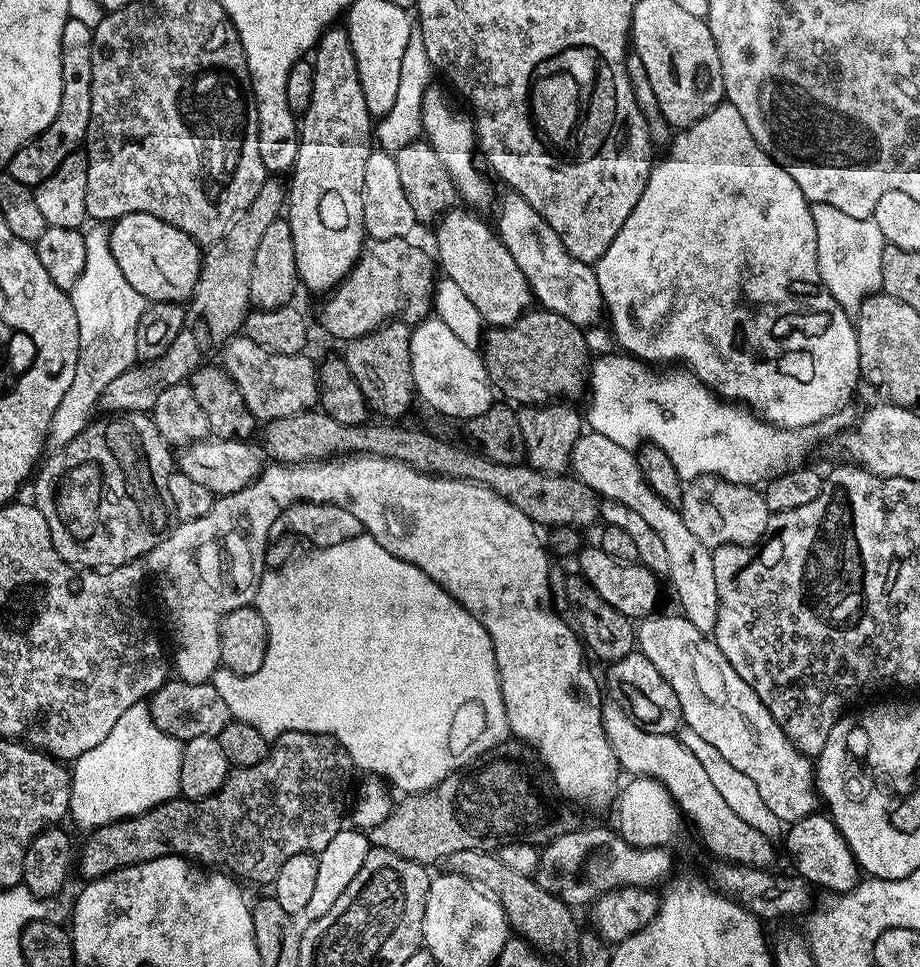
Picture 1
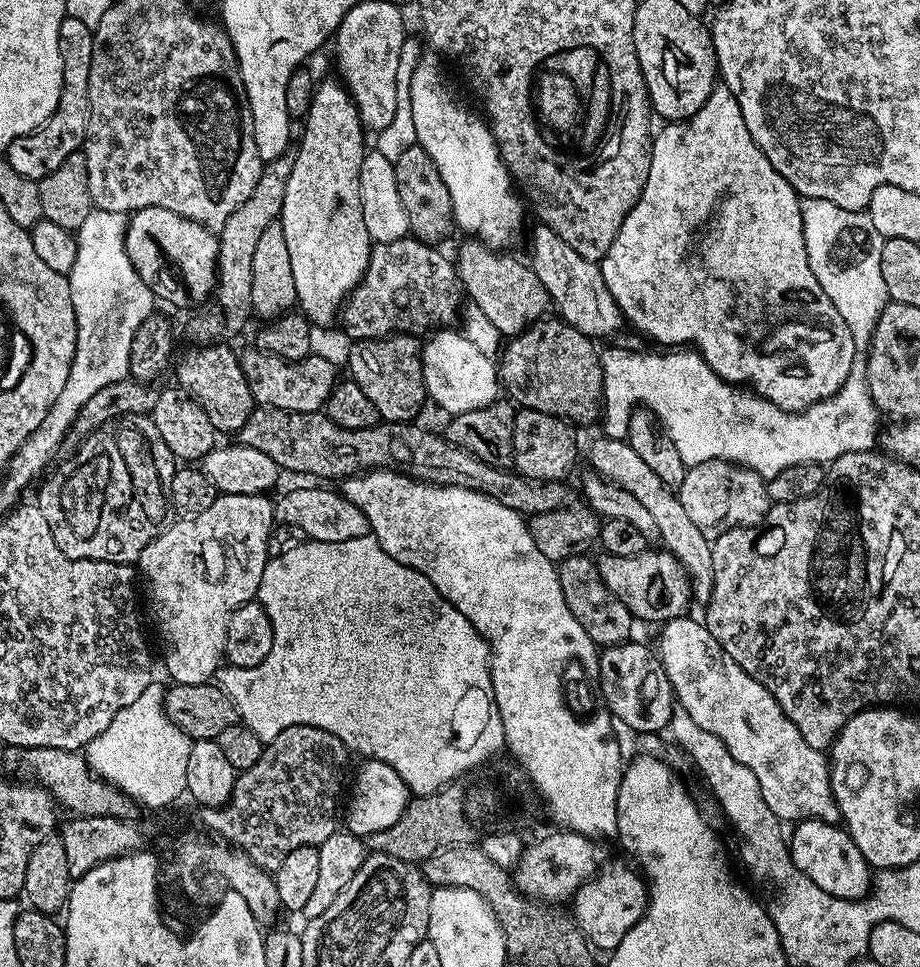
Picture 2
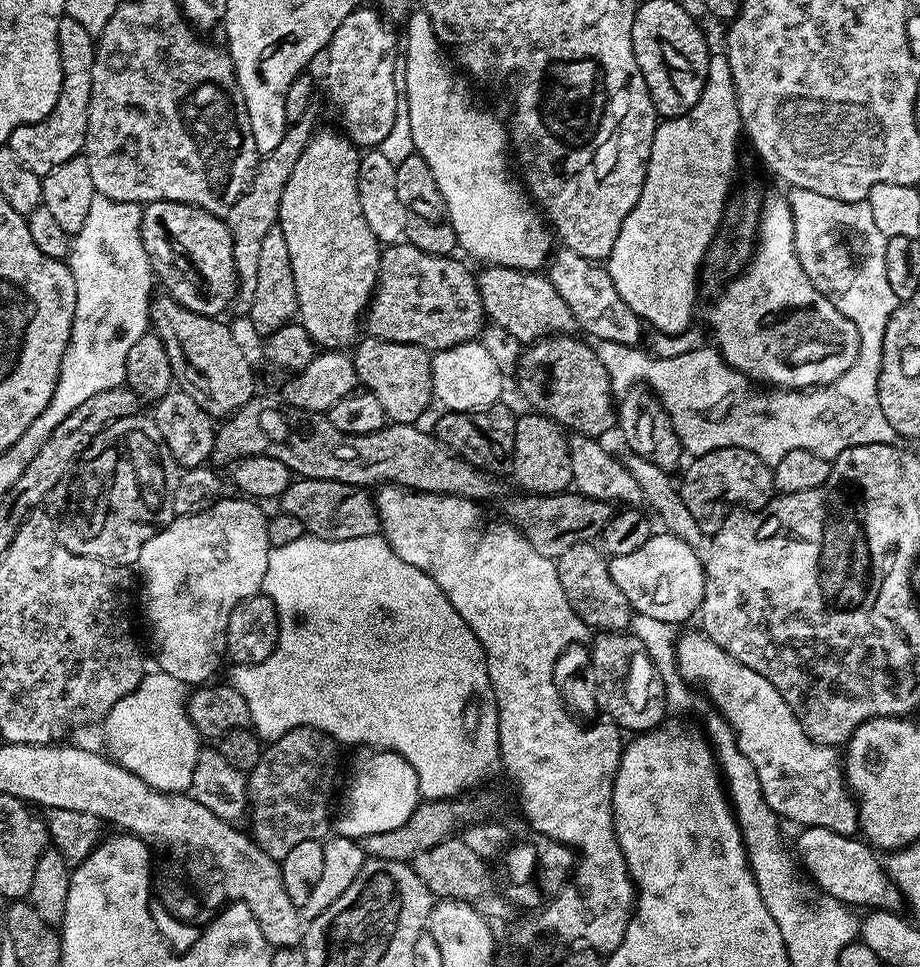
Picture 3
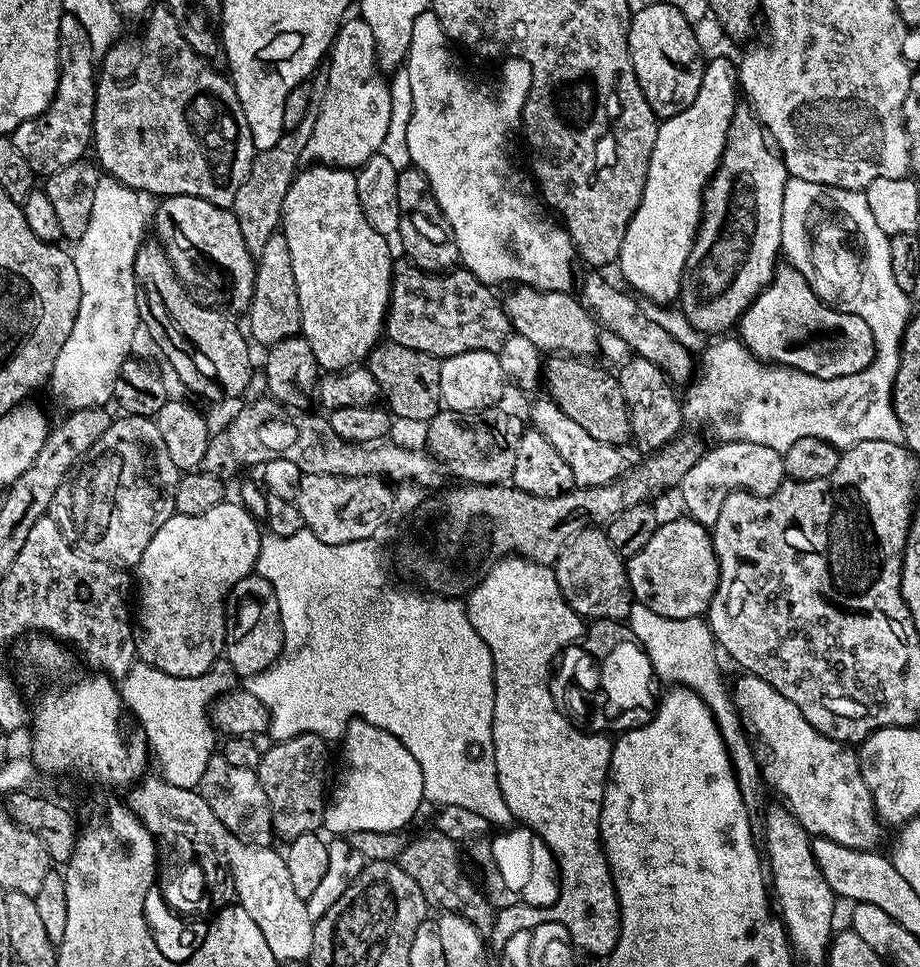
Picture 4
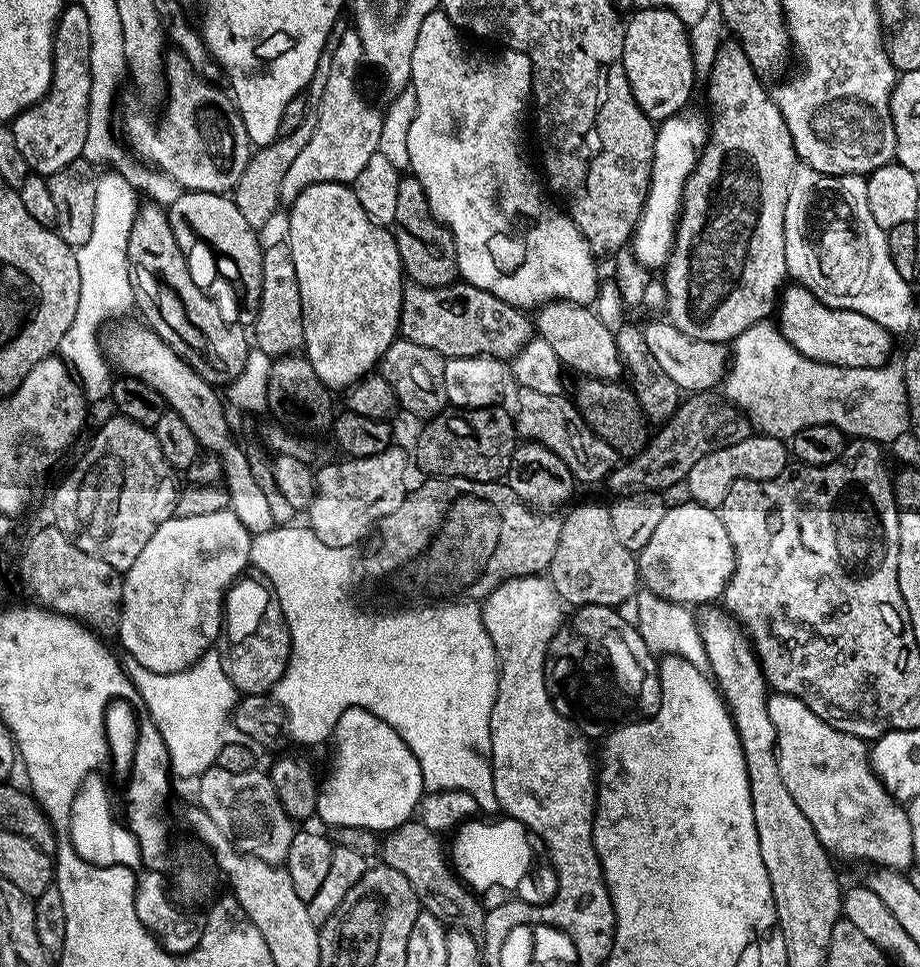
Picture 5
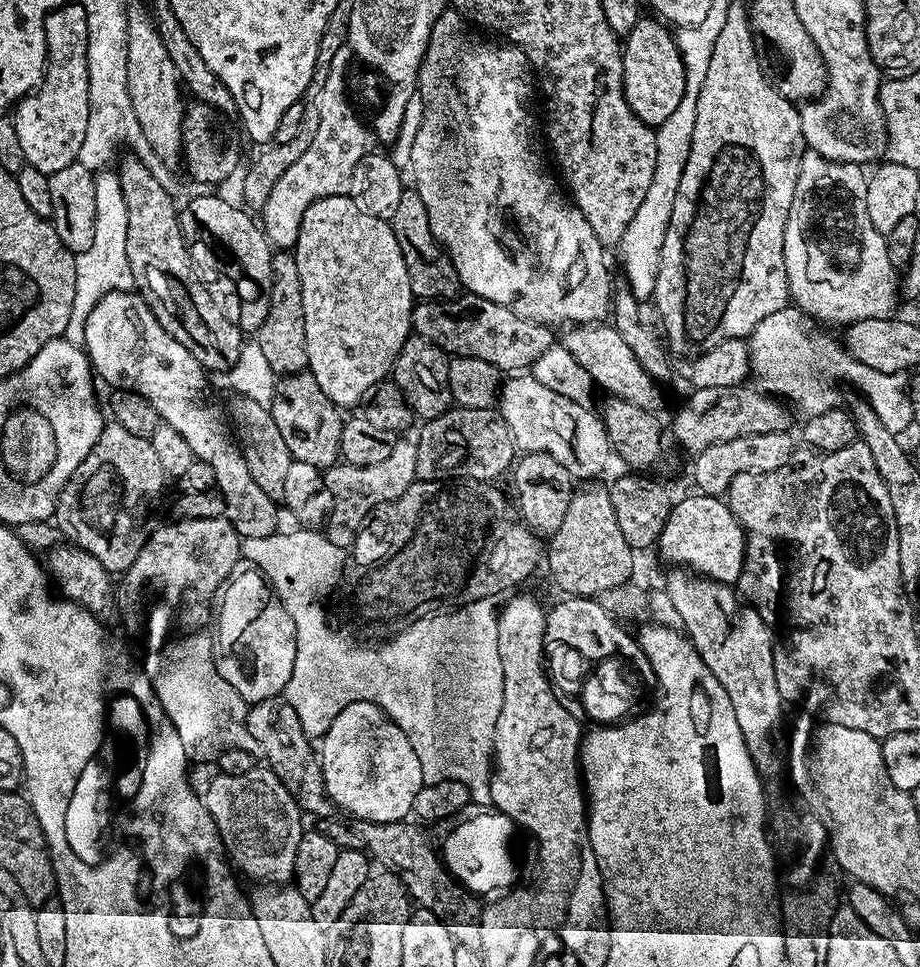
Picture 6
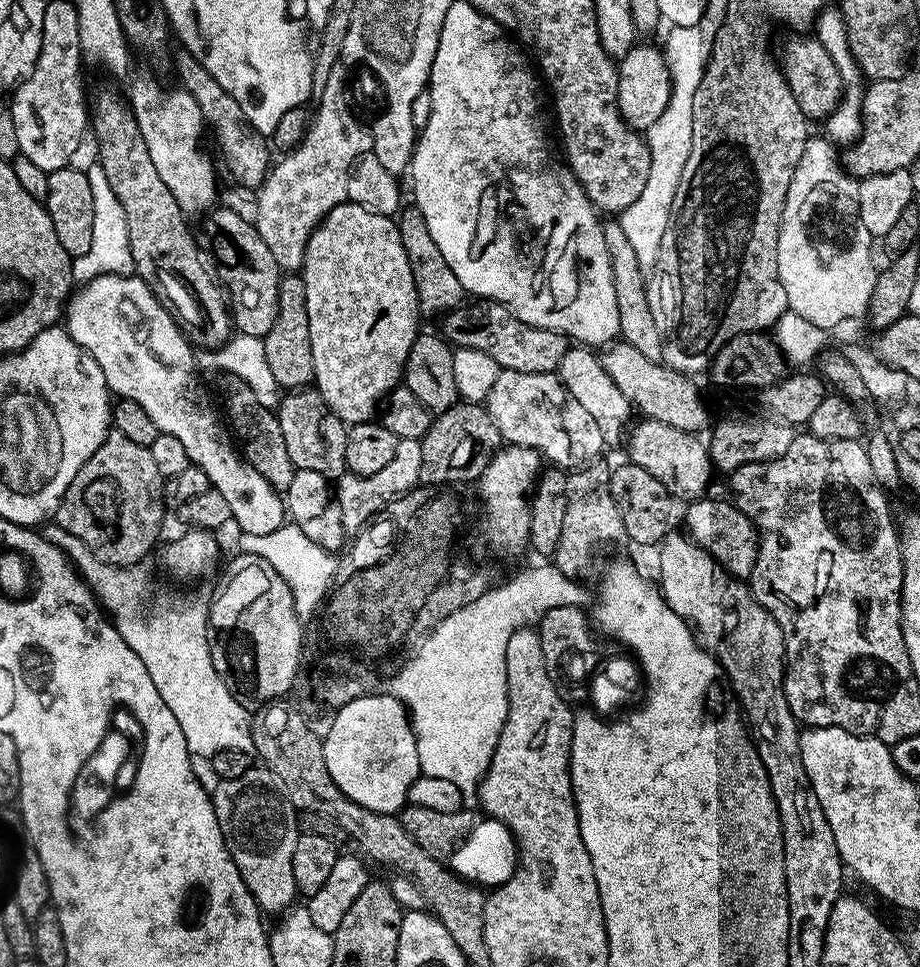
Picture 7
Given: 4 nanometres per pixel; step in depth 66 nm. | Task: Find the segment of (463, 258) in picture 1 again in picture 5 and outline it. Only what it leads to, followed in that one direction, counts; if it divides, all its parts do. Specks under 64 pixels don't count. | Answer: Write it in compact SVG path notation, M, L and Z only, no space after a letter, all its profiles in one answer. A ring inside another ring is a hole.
M554 300L545 304L535 313L534 332L537 337L550 342L554 354L558 354L561 365L565 369L580 372L581 377L593 380L616 382L625 375L624 363L616 345L615 331L607 328L592 313L591 307L583 304L571 304L565 300Z

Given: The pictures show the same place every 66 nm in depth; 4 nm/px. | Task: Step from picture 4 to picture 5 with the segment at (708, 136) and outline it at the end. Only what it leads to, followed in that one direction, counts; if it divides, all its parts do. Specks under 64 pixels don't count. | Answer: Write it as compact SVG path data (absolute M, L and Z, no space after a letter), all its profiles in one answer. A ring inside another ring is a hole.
M677 114L669 120L659 121L656 130L656 144L654 146L654 158L652 159L652 181L648 187L648 197L644 203L644 213L636 224L636 230L632 233L630 251L639 263L649 269L663 269L667 265L672 253L672 243L676 240L676 223L680 220L680 208L684 204L684 187L690 178L690 174L696 169L698 150L703 149L708 142L709 125L700 116L688 116L689 114Z

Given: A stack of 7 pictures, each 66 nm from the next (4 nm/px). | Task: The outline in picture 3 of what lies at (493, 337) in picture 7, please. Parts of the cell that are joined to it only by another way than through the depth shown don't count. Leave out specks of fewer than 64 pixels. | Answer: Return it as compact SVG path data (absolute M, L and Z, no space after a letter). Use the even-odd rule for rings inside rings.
M389 244L380 257L380 277L366 309L366 332L373 340L422 346L429 354L475 341L486 324L476 276L451 255L431 256L418 246Z

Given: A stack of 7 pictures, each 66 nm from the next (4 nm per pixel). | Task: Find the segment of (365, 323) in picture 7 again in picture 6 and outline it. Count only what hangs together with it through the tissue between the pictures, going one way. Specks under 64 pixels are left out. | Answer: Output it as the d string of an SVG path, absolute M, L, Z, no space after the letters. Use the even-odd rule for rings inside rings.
M346 194L331 196L314 202L310 206L310 210L306 210L298 230L294 255L298 266L298 278L302 278L302 314L306 326L307 371L312 372L314 378L318 378L318 386L322 386L326 398L330 398L330 402L334 402L337 408L347 410L347 408L353 407L352 409L355 409L363 401L366 390L370 390L370 386L374 386L391 373L392 363L398 358L398 350L402 350L402 346L408 341L408 337L413 335L412 309L414 307L414 297L410 290L410 274L406 274L406 262L402 258L402 250L398 250L398 238L394 238L394 230L389 221L382 218L373 218L371 214L358 210L358 206L354 206L354 202Z

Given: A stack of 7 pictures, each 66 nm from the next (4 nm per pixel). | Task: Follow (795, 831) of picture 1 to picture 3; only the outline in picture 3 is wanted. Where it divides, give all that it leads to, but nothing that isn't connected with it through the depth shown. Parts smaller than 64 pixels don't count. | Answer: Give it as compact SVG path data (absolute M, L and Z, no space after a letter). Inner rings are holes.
M804 828L801 833L796 840L794 852L798 857L799 867L807 873L813 885L816 883L824 891L821 893L857 909L896 910L901 907L900 889L888 876L881 858L879 860L876 857L879 855L863 839L842 836L825 828Z

